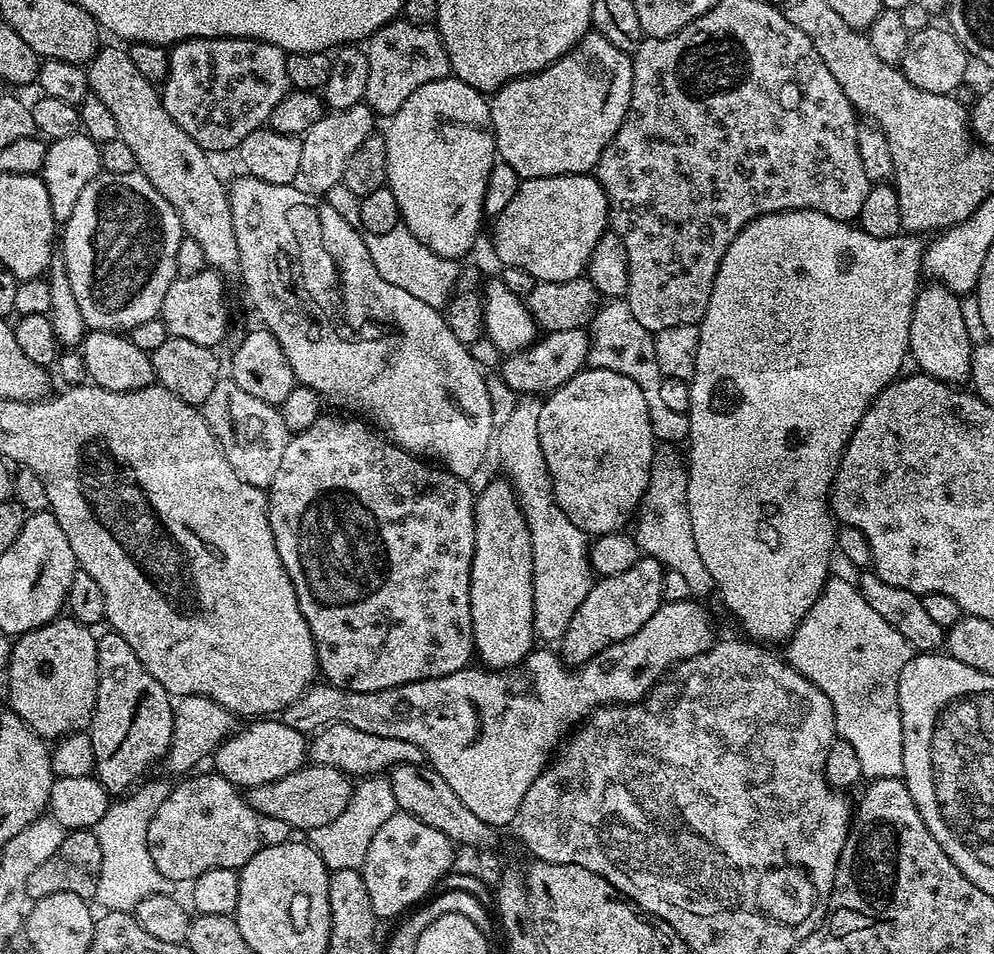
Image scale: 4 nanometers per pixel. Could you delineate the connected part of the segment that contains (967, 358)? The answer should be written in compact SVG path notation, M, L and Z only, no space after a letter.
M928 282L916 294L916 305L911 312L908 351L916 359L916 368L944 384L960 386L971 377L973 342L966 334L966 321L962 318L961 297L946 286Z

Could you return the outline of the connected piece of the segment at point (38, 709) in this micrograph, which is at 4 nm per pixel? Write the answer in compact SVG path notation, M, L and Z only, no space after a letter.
M64 614L41 628L25 632L12 646L12 661L8 663L8 704L11 711L22 718L36 733L45 738L69 736L71 732L83 732L92 723L96 705L96 641L93 629L79 624Z

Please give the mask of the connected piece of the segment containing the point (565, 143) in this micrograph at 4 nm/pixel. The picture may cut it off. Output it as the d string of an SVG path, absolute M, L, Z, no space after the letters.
M590 30L571 48L562 58L558 58L550 66L546 66L540 72L529 76L523 76L517 80L506 82L501 88L496 89L490 96L490 107L492 110L492 133L496 139L496 154L503 163L514 166L514 170L520 175L521 181L533 180L534 178L546 178L547 176L583 176L591 173L596 164L602 158L602 150L618 134L622 122L628 113L630 98L632 97L632 56L629 53L618 50L611 42L606 42L602 34Z

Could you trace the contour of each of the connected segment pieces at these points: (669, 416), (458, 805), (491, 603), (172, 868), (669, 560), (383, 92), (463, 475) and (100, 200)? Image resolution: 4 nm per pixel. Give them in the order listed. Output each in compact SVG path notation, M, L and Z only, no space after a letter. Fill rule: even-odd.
M616 298L605 303L596 313L590 325L587 367L614 370L614 374L626 374L630 382L638 385L638 390L646 394L646 406L650 410L652 435L661 445L687 441L688 417L678 410L666 407L662 398L664 377L658 370L658 358L654 355L654 333L638 323L638 318L630 314L630 306L623 299Z
M427 763L403 764L391 769L390 781L393 786L392 797L396 799L396 807L399 811L409 812L412 816L426 822L428 826L434 826L436 830L442 830L457 845L465 849L477 850L485 846L492 846L498 836L497 829L491 824L482 822L472 811L462 803L462 798L450 790L446 778L438 774Z
M507 479L492 480L484 489L479 489L476 501L476 541L474 542L474 558L470 570L470 618L472 619L472 642L475 655L480 656L479 663L492 670L512 668L515 664L522 663L529 652L533 651L538 637L534 628L534 582L532 581L532 543L530 542L530 530L526 526L526 518L520 509L520 502L516 497L516 490Z
M215 770L201 776L189 775L179 784L173 783L170 798L158 806L154 818L150 818L146 830L146 842L158 874L168 880L191 882L206 870L244 867L258 850L278 846L289 839L290 830L286 822L258 814L248 804L241 789L222 778ZM189 779L189 780L188 780Z
M666 458L660 459L653 465L651 480L641 500L636 515L636 545L643 555L652 556L669 571L675 572L684 580L693 597L705 598L715 591L715 584L702 561L702 556L695 545L694 530L691 529L689 499L686 498L688 489L688 474L685 467Z
M397 18L382 26L366 41L370 78L366 78L364 100L377 117L390 118L426 82L440 80L452 71L446 46L439 32L432 26L418 26L409 20Z
M262 182L262 191L254 198L256 204L232 200L234 238L238 242L240 259L238 276L239 279L244 279L248 300L256 307L256 312L260 315L259 323L268 328L270 334L274 334L274 338L278 338L278 346L282 346L282 351L286 353L286 358L290 361L290 370L294 370L297 381L310 386L310 390L314 390L327 403L329 400L330 403L337 404L340 407L337 409L371 422L399 448L405 448L413 456L435 462L439 467L446 468L455 476L459 476L461 480L471 481L472 475L483 466L488 452L490 456L490 449L494 444L492 396L488 393L487 382L484 381L485 373L471 357L469 345L458 342L458 338L454 338L450 326L444 321L443 311L434 306L426 306L426 302L414 298L408 291L386 282L386 279L378 274L378 269L370 258L363 235L357 228L350 226L350 222L346 222L346 218L342 218L342 214L338 214L338 210L334 210L334 206L329 204L327 199L296 184L275 184L274 182Z
M101 171L88 183L86 190L82 190L78 203L74 205L74 214L63 221L62 240L63 236L66 274L70 274L74 299L78 301L82 318L88 323L89 329L123 333L159 317L166 290L170 290L172 281L177 279L178 242L184 236L184 227L174 206L170 206L170 202L166 202L166 198L162 198L154 186L150 186L140 171L130 174Z

